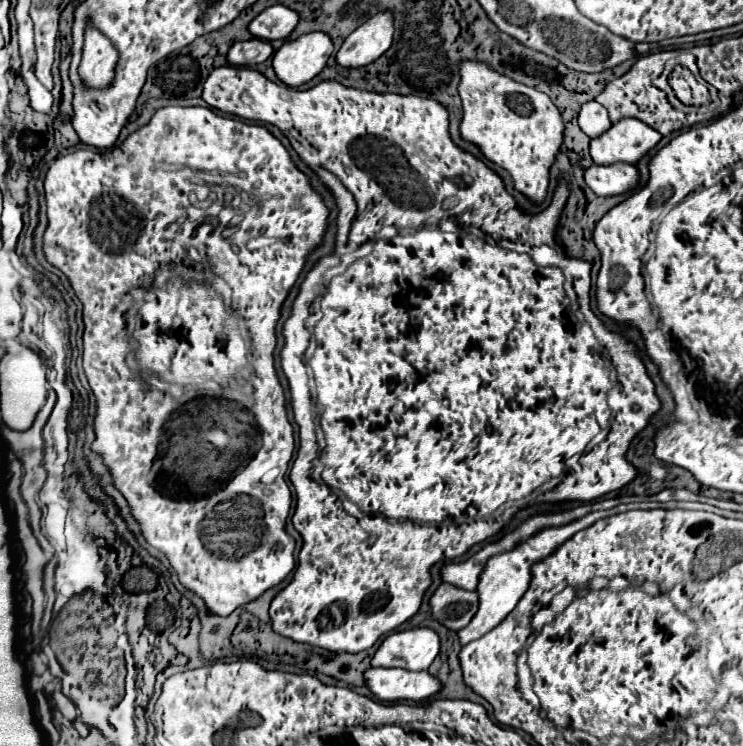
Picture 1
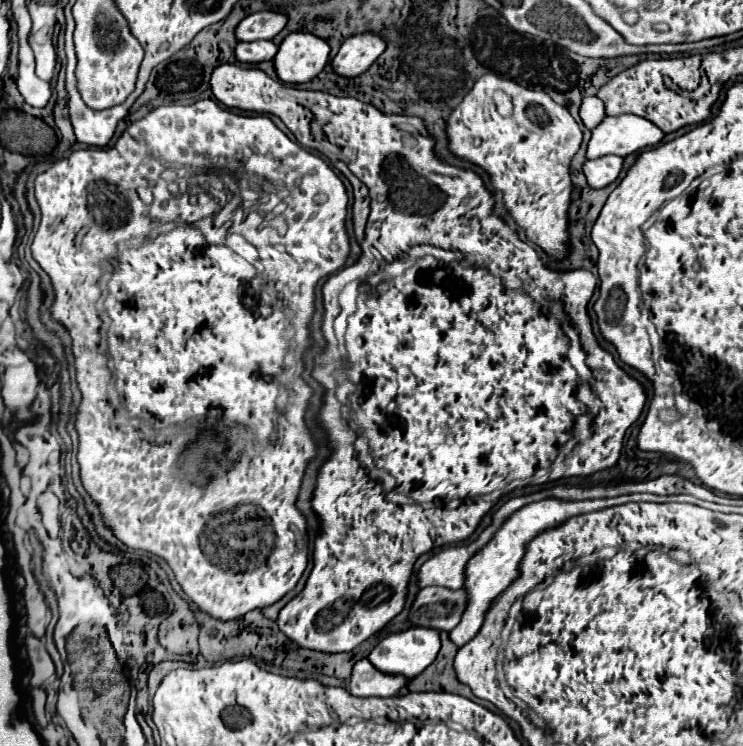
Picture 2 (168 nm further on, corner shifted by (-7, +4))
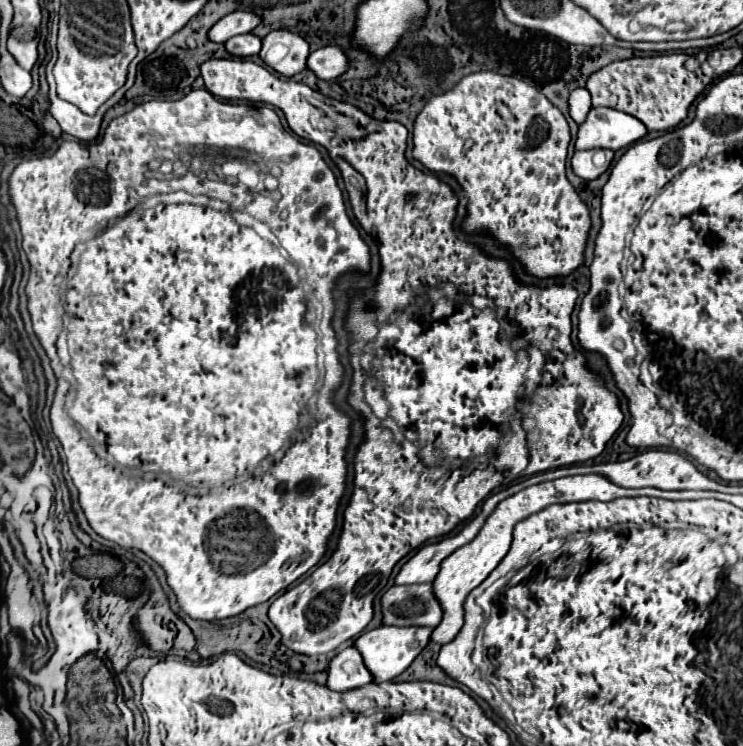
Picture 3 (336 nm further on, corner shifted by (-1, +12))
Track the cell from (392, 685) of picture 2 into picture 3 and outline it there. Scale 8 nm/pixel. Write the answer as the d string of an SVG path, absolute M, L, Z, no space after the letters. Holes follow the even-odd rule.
M354 646L342 650L328 666L330 690L346 692L346 690L354 690L358 686L366 686L370 682L374 682L374 678L368 672L368 668L364 666L362 656Z

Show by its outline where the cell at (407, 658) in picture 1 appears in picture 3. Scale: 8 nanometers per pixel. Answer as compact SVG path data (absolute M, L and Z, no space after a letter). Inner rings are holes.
M380 626L370 632L364 632L358 636L354 646L364 658L366 668L374 676L376 682L388 682L396 676L400 676L412 662L414 658L424 650L424 646L430 642L432 628L398 628L398 626Z

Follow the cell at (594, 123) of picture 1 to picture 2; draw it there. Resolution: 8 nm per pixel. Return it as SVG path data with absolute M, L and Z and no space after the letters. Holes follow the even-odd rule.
M588 96L582 100L582 106L580 106L580 118L584 122L584 126L588 130L596 128L602 120L604 120L606 112L604 112L604 102L596 96Z

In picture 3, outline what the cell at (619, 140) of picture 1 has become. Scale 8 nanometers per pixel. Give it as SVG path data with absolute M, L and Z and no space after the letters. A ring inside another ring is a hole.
M592 108L586 122L580 124L576 150L590 148L610 148L620 150L642 140L648 128L634 116L612 110L612 108Z

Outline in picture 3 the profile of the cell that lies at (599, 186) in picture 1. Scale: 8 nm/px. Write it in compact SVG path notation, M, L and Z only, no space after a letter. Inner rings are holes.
M594 150L574 152L574 156L572 156L572 170L576 172L576 176L580 176L580 178L584 178L584 180L594 180L594 178L598 178L602 172L608 170L614 152L612 152L612 150L606 150L606 164L600 166L600 168L594 166L592 154L594 154Z

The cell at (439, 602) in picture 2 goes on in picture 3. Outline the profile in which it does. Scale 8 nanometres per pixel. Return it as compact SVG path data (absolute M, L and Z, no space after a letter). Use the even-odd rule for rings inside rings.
M432 584L392 586L382 596L382 616L386 626L438 626L442 606Z

